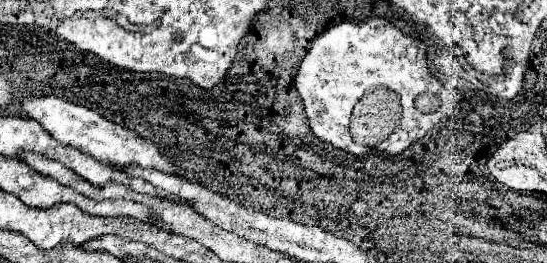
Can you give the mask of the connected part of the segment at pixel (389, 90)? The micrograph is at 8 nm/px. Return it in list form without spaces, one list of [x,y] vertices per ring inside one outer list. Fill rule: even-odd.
[[[369,19],[365,23],[339,23],[315,39],[303,57],[295,87],[303,99],[311,131],[321,141],[333,141],[337,149],[351,155],[366,155],[370,147],[391,155],[399,155],[411,143],[419,141],[435,125],[433,113],[443,109],[443,85],[429,73],[425,47],[417,39],[409,39],[387,19]],[[387,113],[399,113],[399,117]]]

